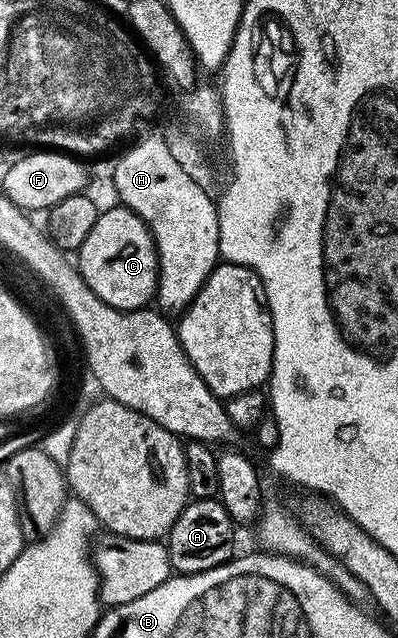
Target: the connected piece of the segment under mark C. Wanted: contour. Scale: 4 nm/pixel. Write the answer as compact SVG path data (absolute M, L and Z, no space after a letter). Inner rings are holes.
M113 206L99 214L92 233L84 237L84 245L76 252L76 266L100 301L121 311L141 311L158 290L158 251L142 218L124 206Z

